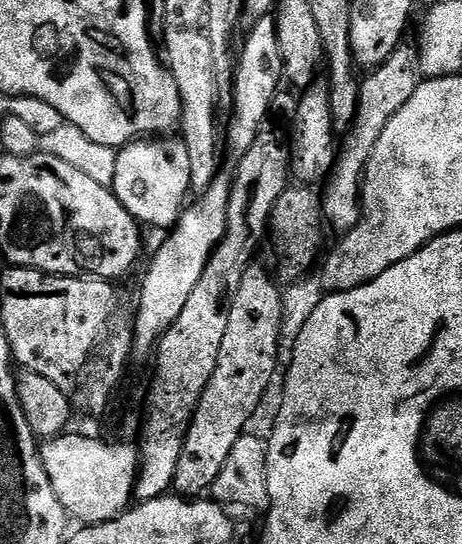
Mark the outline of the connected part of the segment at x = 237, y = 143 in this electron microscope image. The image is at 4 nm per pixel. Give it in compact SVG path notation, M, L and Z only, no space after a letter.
M267 17L254 23L249 30L238 55L238 68L234 71L234 108L230 111L230 124L226 127L226 151L234 161L242 160L252 141L256 141L262 122L271 118L274 96L284 83L277 22Z

